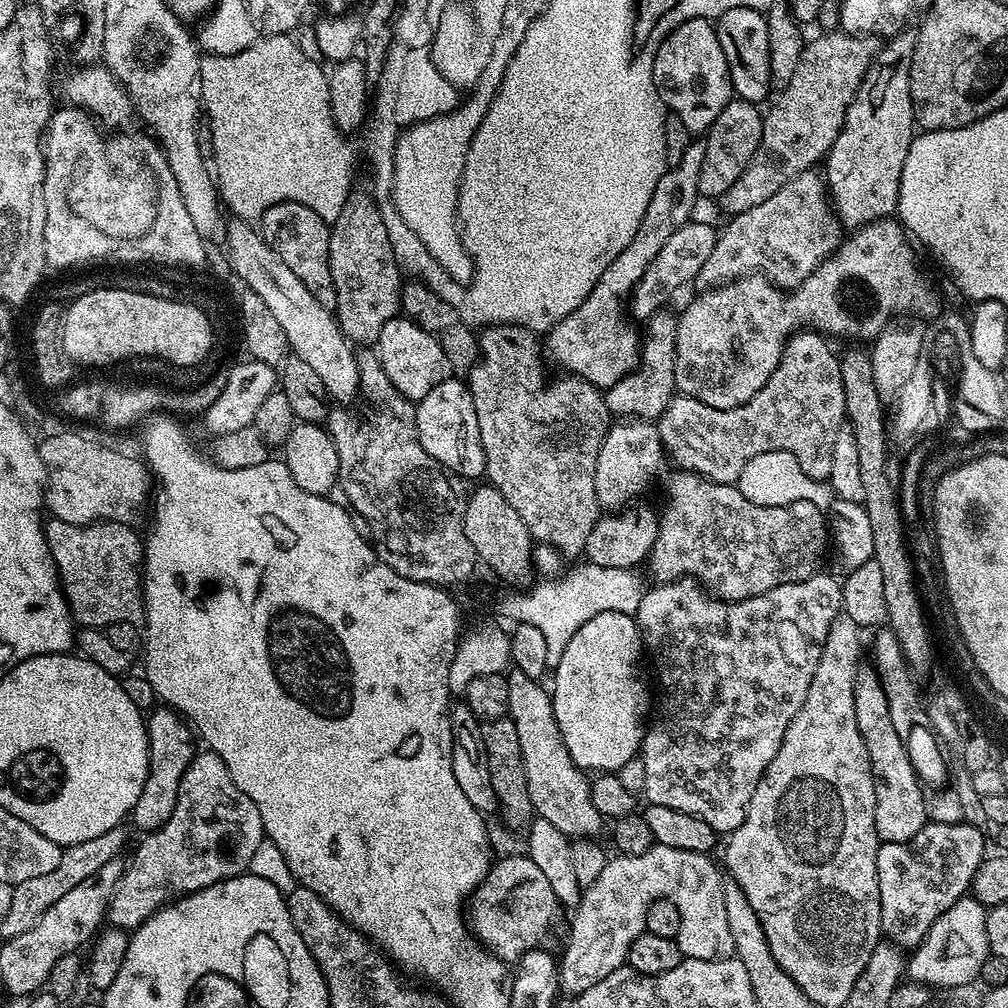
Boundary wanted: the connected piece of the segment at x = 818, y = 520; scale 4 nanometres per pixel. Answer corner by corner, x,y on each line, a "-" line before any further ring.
676,470
673,473
673,476
668,480
668,497
664,500
664,512
662,508
658,516
660,526
658,538
654,542
646,561
646,568
652,571
653,581
671,582
691,578
700,581
711,595
729,601
754,598
758,594
766,594
770,590
774,590
778,586
797,584
821,571
820,563
822,565
825,563
826,553
830,548
829,526
825,513
818,506
814,506
814,502
794,502
782,506
758,506
758,502
750,502
750,498
743,496
736,484
715,484
713,480
707,480
706,477
698,475
697,472

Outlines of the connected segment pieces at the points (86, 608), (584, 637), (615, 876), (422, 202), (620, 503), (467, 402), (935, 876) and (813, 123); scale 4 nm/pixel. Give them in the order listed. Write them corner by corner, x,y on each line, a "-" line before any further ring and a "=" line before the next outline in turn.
55,518
49,519
44,525
44,537
48,543
48,549
52,555
52,561
56,564
56,572
60,576
60,589
64,592
64,597
68,599
68,609
72,612
72,619
77,625
85,628
99,628
107,629
112,621
130,622
137,626
144,623
144,585
142,583
142,569
144,567
144,546
142,543
141,533
136,533
134,527
127,523
120,523
118,521
104,520
100,523
88,525
71,525
70,522
64,522
=
599,613
570,638
554,669
556,677
552,680
550,695
562,742
566,742
566,750
576,765
589,773
615,773
624,762
635,761
643,745
650,704
648,708
648,684
640,669
640,652
642,656
640,629
631,615
=
653,843
652,848
650,850
646,850
646,854
642,854
641,856
621,856
619,854
613,855
611,859
607,861
605,868
602,870
601,874
598,875
592,885
585,887
583,889
582,895
580,897
580,903
576,905
574,911
571,913
572,916
572,925
568,928
568,945
564,948
564,957
560,956
558,960
559,967
559,991
561,993
567,994
569,997
576,996
582,990
590,990
590,986
594,986
594,982
602,982
602,978
606,978
606,974
610,974
614,970
618,970
619,968
625,967
627,958
628,958
628,947
630,946
630,942
634,942
634,938
638,938
644,933
644,915
646,914
646,906
650,902
654,902
655,900
669,900
670,902
674,902
674,906
678,906
678,914
682,914
682,926
680,927
680,935
678,937
678,943
680,945
680,954
681,957
690,959
690,960
727,960
729,957
735,953
736,947
734,946
734,934
730,934
730,921
726,918
726,910
728,909
729,901
727,899
724,900
724,880
725,877
722,875
721,869
718,867
716,869
716,864
712,861
713,857
711,855
702,853
702,852
691,852
690,850
674,850
674,846
662,846
661,844
=
482,90
473,104
468,104
455,116
432,121
431,124
424,124
424,127
417,125
404,136
404,140
398,142
393,160
390,199
397,212
451,280
465,286
472,282
474,266
472,256
466,252
461,241
456,218
457,190
460,188
469,144
491,101
=
617,419
604,435
596,459
601,509
619,510
635,501
639,497
636,495
663,470
664,464
666,465
666,453
664,444
660,441
660,430
651,419
=
451,378
440,380
438,386
434,386
434,390
430,390
430,394
426,394
426,398
422,398
416,404
416,429
418,438
422,442
422,450
426,450
426,454
430,454
430,458
437,460
449,473
457,472
458,475
472,480
475,476
483,477
485,475
486,454
482,450
478,414
474,414
474,402
467,383
460,378
452,379
456,380
451,380
=
929,822
924,825
914,838
906,842
893,844
881,843
878,850
878,894
880,895
880,931
891,943
904,950
911,950
919,946
922,938
934,926
934,922
954,902
958,902
972,887
975,872
986,857
984,851
984,835
981,829
972,824
957,822
957,824
935,824
=
843,30
835,31
828,32
817,40
809,39
805,43
794,76
790,78
787,85
779,89
780,97
776,101
775,99
771,101
772,109
763,113
764,129
754,158
746,166
746,170
742,170
742,178
738,178
730,189
718,197
718,204
727,213
726,215
745,213
746,210
753,209
759,203
766,202
786,182
795,180
797,176
803,176
805,172
815,169
834,146
844,125
846,110
878,51
878,40
875,36
851,36
849,32

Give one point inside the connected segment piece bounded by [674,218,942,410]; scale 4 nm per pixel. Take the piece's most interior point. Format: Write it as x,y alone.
729,339

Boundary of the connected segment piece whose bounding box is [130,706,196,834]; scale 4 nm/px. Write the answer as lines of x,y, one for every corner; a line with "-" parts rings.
160,706
150,715
146,722
149,772
146,782
143,783
142,793
138,796
138,802
130,813
130,820
133,820
135,826
144,834
156,832
173,814
174,806
177,805
178,786
181,785
182,774
189,768
196,753
196,746
192,744
193,733
178,712
167,706

